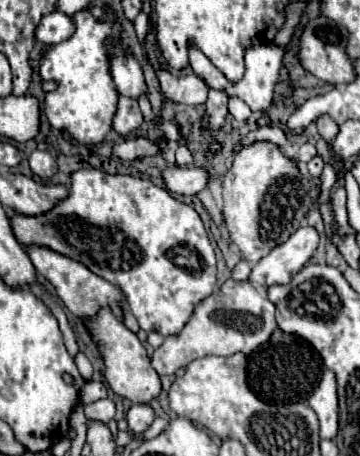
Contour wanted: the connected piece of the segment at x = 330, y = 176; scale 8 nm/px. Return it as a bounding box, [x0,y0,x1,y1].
[318,164,336,207]

